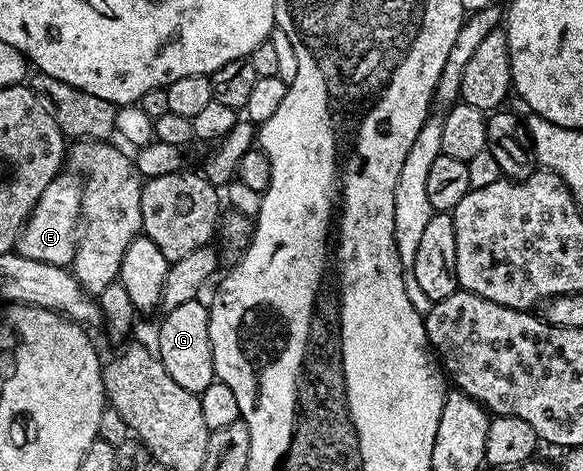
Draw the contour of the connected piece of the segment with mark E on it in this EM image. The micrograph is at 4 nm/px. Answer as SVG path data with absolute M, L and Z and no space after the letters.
M71 173L60 174L53 181L49 181L45 193L41 193L33 213L28 217L23 234L19 236L18 254L58 267L74 264L75 244L81 231L82 214L83 189L80 180Z

